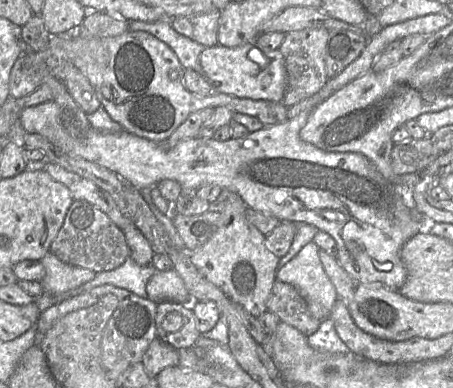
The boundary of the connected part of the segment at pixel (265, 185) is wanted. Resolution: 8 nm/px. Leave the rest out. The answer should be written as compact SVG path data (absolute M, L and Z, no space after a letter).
M54 101L24 109L19 115L19 122L26 132L43 136L58 150L71 157L80 157L113 171L139 191L155 188L165 179L180 184L180 196L195 194L199 187L215 184L222 189L236 192L247 207L265 215L277 217L280 221L313 225L335 240L338 250L336 259L348 274L363 283L379 282L389 290L398 292L407 278L407 271L400 257L401 248L412 236L422 232L422 227L430 221L419 215L415 208L405 205L394 185L363 154L327 152L303 141L299 133L310 113L311 110L304 110L281 124L263 127L240 138L217 141L213 138L196 137L183 140L173 147L162 147L126 130L104 132L91 128L83 138L74 138L59 123L59 108Z

